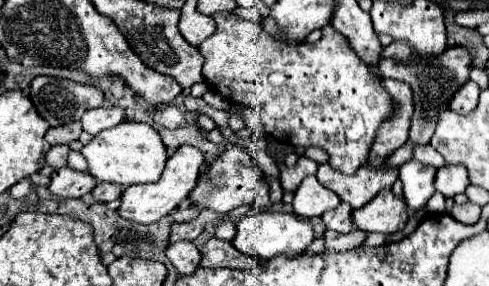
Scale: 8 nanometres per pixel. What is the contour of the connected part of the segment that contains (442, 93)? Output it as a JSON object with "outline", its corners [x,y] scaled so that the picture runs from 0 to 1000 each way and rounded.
{"outline":[[[928,161],[928,168],[912,168],[912,182],[904,196],[896,196],[896,210],[875,210],[875,217],[851,217],[838,203],[838,224],[822,224],[806,203],[785,203],[773,224],[773,245],[781,259],[781,273],[814,273],[830,294],[838,294],[843,322],[847,322],[847,406],[843,406],[843,441],[838,441],[838,490],[802,545],[789,552],[789,566],[781,573],[785,594],[793,587],[810,587],[818,573],[826,573],[830,559],[843,552],[843,510],[847,503],[875,503],[892,427],[896,427],[896,399],[900,385],[916,378],[920,336],[933,322],[933,308],[941,308],[949,294],[949,280],[957,280],[957,245],[965,224],[965,196],[953,168],[945,161]]]}

